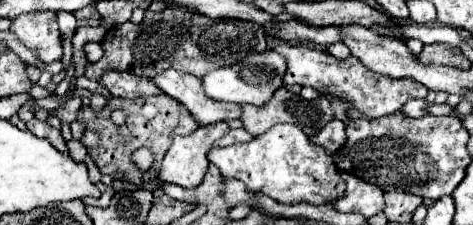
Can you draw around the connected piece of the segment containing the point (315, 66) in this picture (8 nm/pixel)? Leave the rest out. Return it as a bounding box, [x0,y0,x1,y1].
[272,44,428,118]

